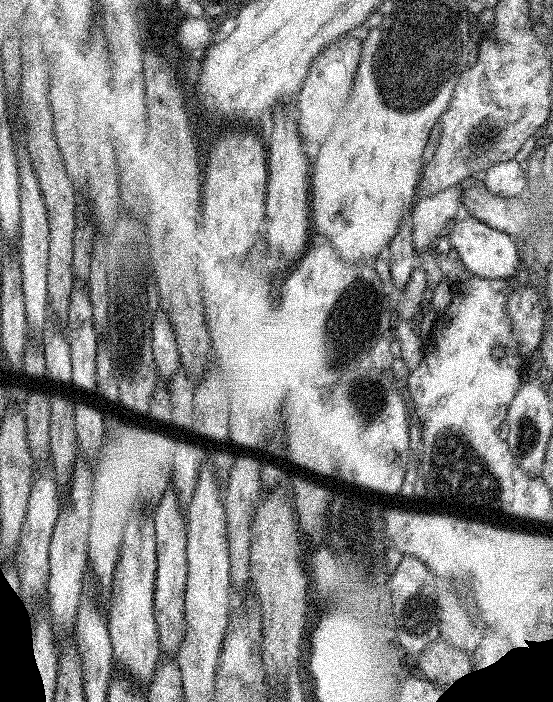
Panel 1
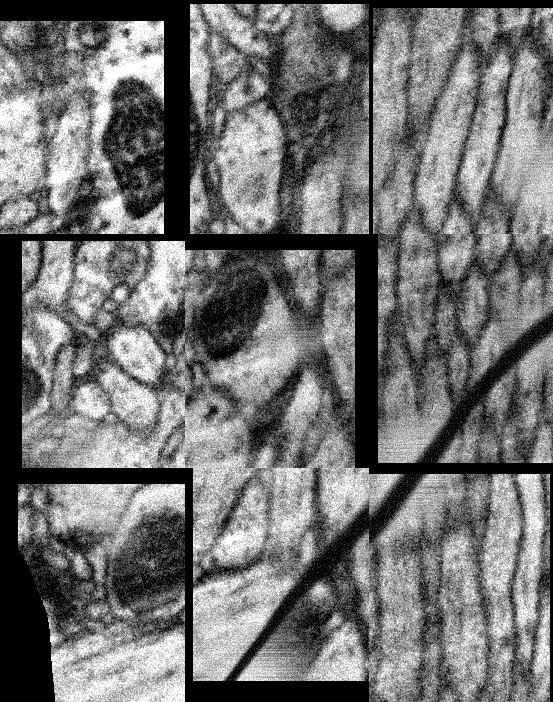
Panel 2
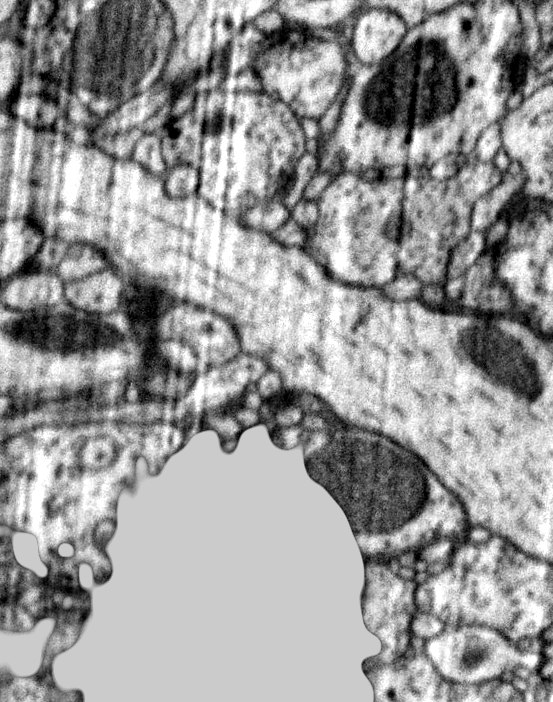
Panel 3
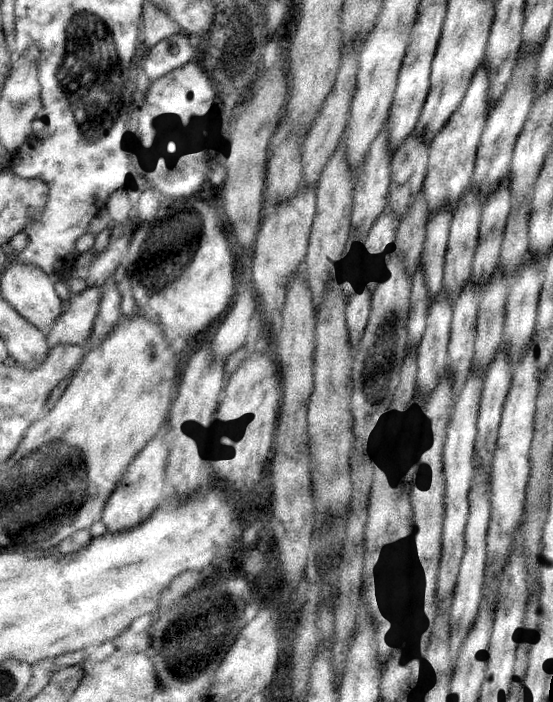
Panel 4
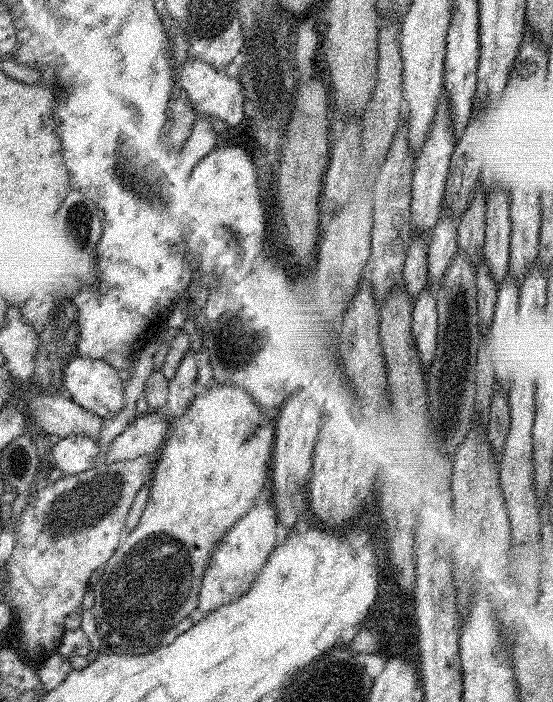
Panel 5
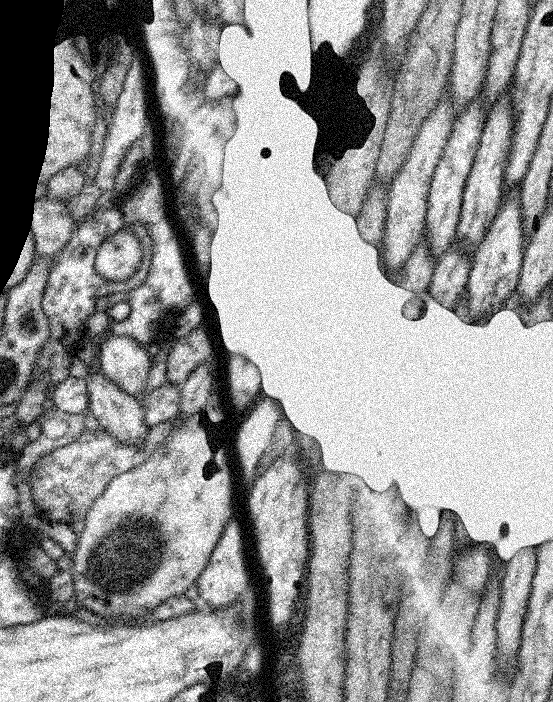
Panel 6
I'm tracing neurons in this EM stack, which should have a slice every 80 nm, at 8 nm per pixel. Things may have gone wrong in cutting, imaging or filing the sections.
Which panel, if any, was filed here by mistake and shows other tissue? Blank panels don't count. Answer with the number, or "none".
3

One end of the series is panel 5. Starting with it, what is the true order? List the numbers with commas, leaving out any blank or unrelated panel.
5, 1, 4, 2, 6

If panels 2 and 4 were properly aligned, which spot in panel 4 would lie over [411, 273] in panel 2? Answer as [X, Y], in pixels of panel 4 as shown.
[320, 247]

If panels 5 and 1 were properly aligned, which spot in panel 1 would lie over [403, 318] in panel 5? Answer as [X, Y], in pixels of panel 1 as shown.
[188, 373]

